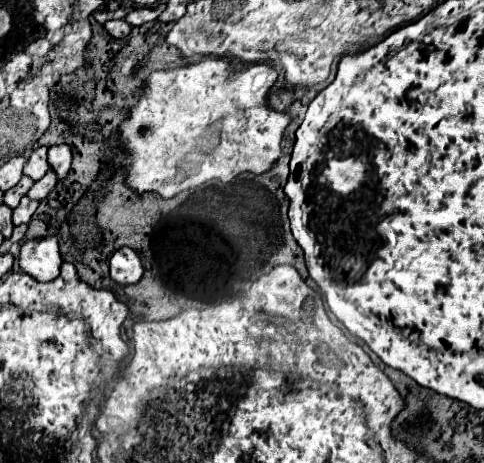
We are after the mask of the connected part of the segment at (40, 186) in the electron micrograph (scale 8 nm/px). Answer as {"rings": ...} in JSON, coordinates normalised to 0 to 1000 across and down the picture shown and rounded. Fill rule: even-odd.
{"rings":[[[103,365],[83,391],[74,391],[74,395],[66,400],[66,408],[58,413],[58,425],[87,434],[87,430],[99,425],[99,417],[116,404],[116,395],[120,395],[120,378],[116,378],[112,365]]]}

